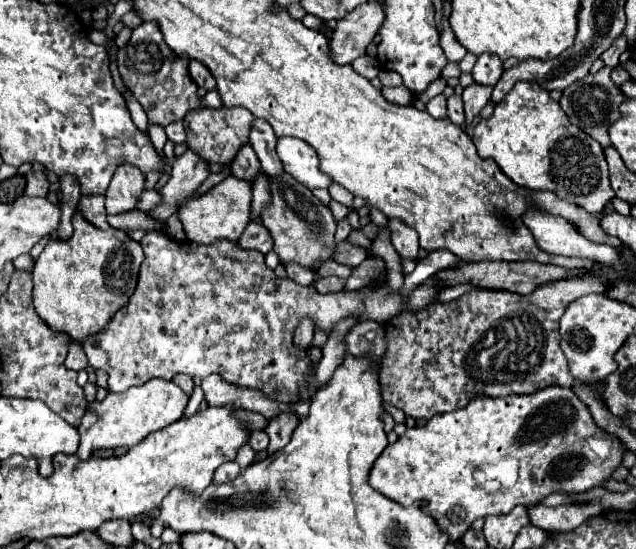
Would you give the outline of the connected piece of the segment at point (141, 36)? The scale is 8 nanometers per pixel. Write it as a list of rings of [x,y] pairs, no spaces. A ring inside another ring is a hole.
[[[144,21],[132,31],[128,45],[118,51],[118,69],[124,83],[148,113],[150,123],[168,125],[172,121],[184,119],[184,115],[192,109],[222,107],[220,93],[216,93],[216,89],[206,93],[204,99],[198,97],[198,87],[188,73],[188,57],[178,57],[176,53],[172,53],[172,49],[168,49],[156,21]]]

